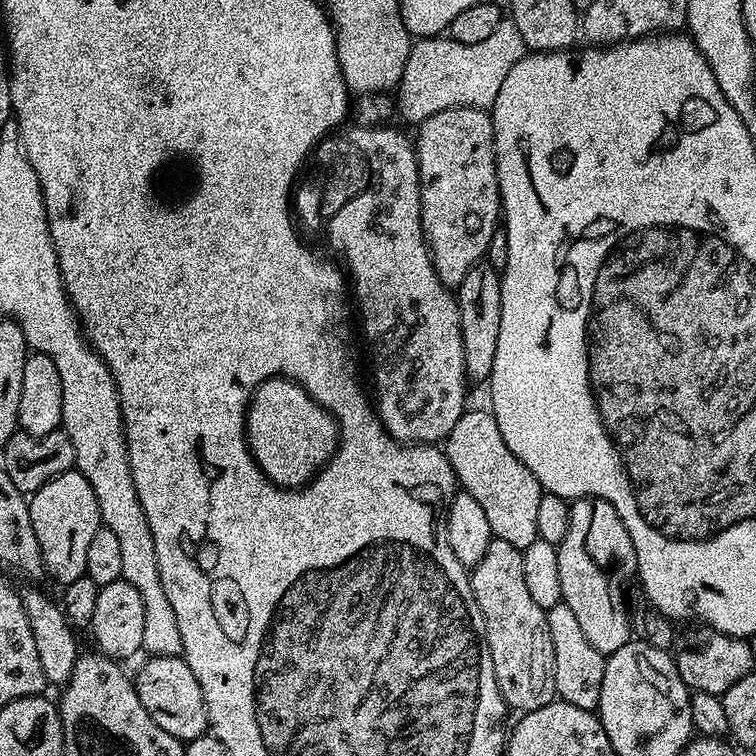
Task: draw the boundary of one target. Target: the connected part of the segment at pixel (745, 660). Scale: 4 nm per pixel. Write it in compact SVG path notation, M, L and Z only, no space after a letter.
M699 626L692 628L688 633L681 635L674 645L674 659L676 669L682 682L692 692L705 692L723 697L734 682L746 678L748 672L753 671L752 648L747 639L738 636L727 636L715 632L713 628Z

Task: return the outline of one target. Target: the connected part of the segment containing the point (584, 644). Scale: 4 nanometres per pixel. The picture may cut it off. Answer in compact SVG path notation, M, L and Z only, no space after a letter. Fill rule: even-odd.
M563 602L547 609L550 626L550 642L554 642L554 682L559 699L570 702L570 706L582 706L582 710L596 710L600 707L602 674L605 656L586 639L576 615Z

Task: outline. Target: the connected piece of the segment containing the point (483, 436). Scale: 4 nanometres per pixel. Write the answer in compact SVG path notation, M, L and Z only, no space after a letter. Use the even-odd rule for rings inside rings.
M465 410L462 418L458 418L454 430L450 430L448 439L443 441L442 451L454 470L457 485L468 492L470 498L474 498L482 505L482 511L490 522L490 530L495 539L510 542L510 546L521 550L530 546L530 542L537 540L538 502L542 495L540 483L538 478L534 478L532 471L513 454L510 446L506 446L506 438L502 438L502 430L498 430L498 422L493 418L491 411Z

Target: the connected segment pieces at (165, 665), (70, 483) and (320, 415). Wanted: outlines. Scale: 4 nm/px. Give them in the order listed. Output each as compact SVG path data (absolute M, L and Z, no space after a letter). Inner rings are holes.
M148 656L145 664L134 672L136 693L146 706L146 714L166 730L174 738L182 742L197 740L209 731L208 711L204 709L202 686L198 686L198 678L194 678L194 670L178 656Z
M75 470L55 476L46 486L31 493L28 500L30 522L34 522L34 534L38 534L38 546L42 548L44 571L53 576L60 586L82 578L86 570L86 554L94 534L102 527L98 502L90 482Z
M284 377L264 380L256 388L245 420L248 446L256 464L282 488L303 487L336 452L340 432L336 420L303 387Z

